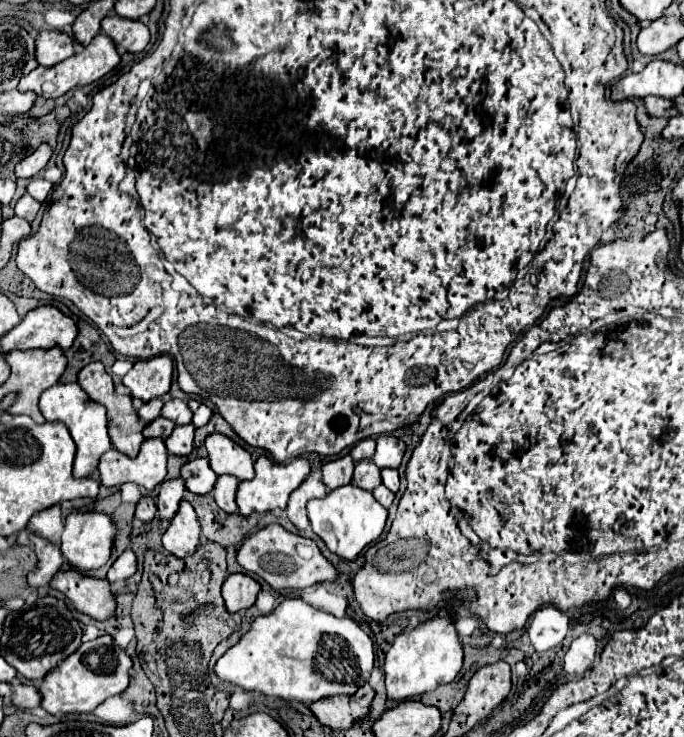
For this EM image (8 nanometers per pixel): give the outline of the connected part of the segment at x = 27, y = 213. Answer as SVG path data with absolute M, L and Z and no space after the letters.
M26 193L26 195L22 195L22 197L16 201L14 211L16 211L18 217L22 217L22 219L26 219L26 221L34 221L36 213L40 211L40 203Z

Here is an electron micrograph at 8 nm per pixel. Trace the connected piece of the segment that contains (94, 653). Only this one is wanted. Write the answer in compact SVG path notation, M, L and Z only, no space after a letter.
M102 635L94 641L82 643L72 655L68 655L56 669L52 669L42 685L42 707L56 715L56 713L82 713L94 711L102 701L112 695L122 693L130 683L132 659L126 649L116 647L110 635Z

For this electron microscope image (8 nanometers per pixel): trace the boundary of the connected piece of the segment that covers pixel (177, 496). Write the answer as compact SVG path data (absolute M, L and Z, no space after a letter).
M170 479L170 481L164 481L160 487L162 487L162 491L156 499L158 519L172 519L178 511L182 497L184 497L186 485L182 479Z

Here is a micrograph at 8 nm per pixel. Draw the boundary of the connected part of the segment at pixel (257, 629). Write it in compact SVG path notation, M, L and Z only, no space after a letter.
M286 599L270 615L254 619L252 629L214 665L220 681L258 691L268 697L312 705L332 695L354 695L368 683L374 667L372 639L354 619L338 619L308 607L302 599Z

